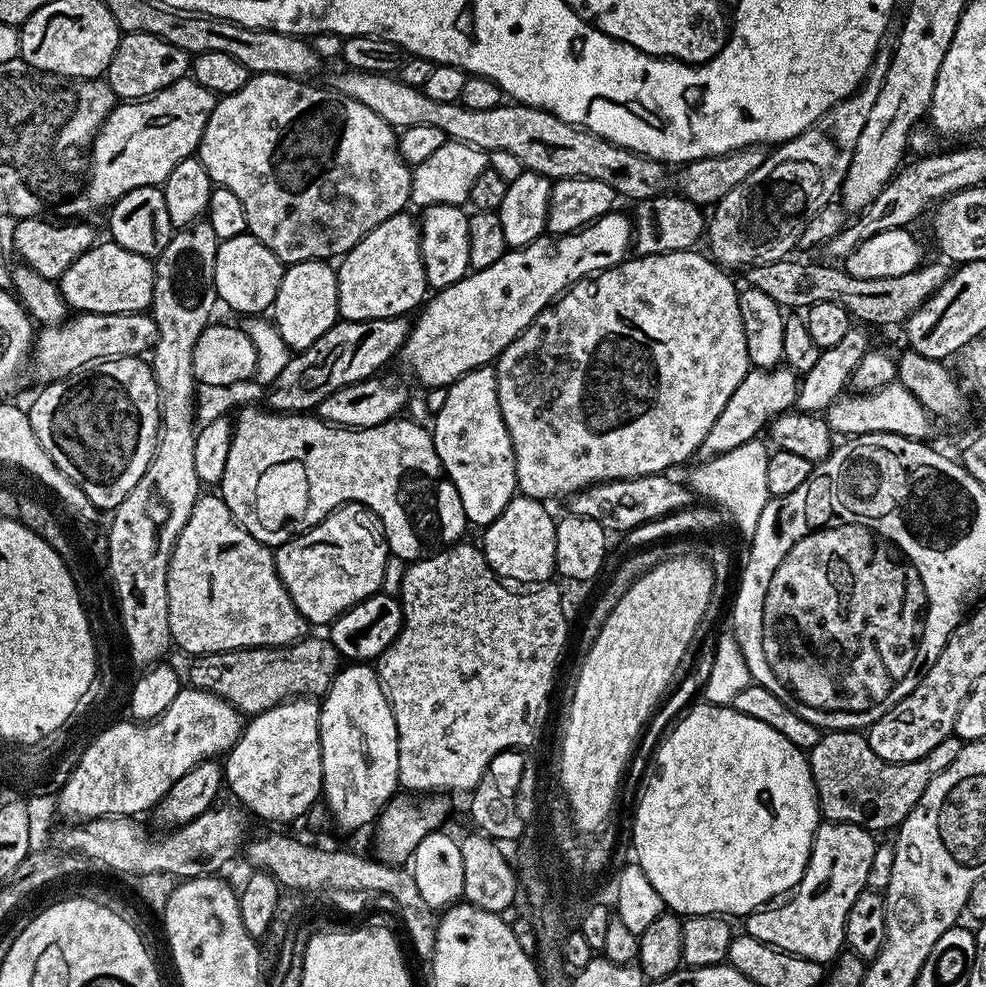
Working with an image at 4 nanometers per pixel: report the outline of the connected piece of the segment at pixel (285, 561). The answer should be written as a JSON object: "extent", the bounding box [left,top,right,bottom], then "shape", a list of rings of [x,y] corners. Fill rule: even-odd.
{"extent":[274,502,389,625],"shape":[[[355,502],[341,504],[319,524],[307,529],[279,545],[274,552],[276,569],[284,588],[290,594],[294,606],[304,615],[309,625],[331,625],[347,608],[353,608],[359,600],[375,596],[381,591],[383,572],[389,558],[389,550],[380,521],[373,517],[370,509]]]}

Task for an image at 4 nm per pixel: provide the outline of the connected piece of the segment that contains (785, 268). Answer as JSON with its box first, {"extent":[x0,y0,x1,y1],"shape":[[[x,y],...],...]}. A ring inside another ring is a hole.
{"extent":[747,259,950,328],"shape":[[[792,259],[775,260],[747,269],[747,283],[753,288],[763,290],[765,294],[770,294],[770,298],[774,298],[774,302],[778,302],[785,310],[807,310],[813,304],[834,302],[841,304],[861,325],[877,324],[880,328],[886,327],[887,324],[903,325],[923,304],[927,304],[950,275],[947,263],[924,262],[915,272],[898,277],[856,278],[843,267],[833,266],[831,263],[803,264],[800,260]]]}

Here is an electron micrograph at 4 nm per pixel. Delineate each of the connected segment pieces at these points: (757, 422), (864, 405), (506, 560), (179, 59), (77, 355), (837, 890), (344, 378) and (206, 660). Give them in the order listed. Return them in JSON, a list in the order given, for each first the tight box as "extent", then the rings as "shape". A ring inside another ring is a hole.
[{"extent":[702,366,800,457],"shape":[[[787,366],[779,368],[752,368],[738,382],[738,390],[730,394],[730,402],[722,408],[722,414],[710,426],[702,445],[709,457],[720,456],[724,452],[738,450],[738,446],[753,443],[760,431],[767,429],[777,416],[789,411],[795,405],[800,394],[800,383],[797,373]]]},{"extent":[826,382,933,442],"shape":[[[899,382],[869,391],[867,394],[848,395],[841,395],[840,399],[826,409],[828,427],[833,433],[845,432],[843,435],[848,438],[868,438],[873,432],[893,432],[921,442],[929,439],[933,417],[920,404],[920,400]]]},{"extent":[483,494,556,586],"shape":[[[517,494],[506,510],[483,529],[484,560],[501,580],[517,580],[520,586],[539,586],[553,579],[556,572],[556,520],[544,508],[547,507],[541,501]]]},{"extent":[106,32,190,101],"shape":[[[125,32],[118,42],[118,50],[114,50],[114,58],[110,58],[110,66],[106,79],[112,93],[121,101],[147,100],[155,92],[161,92],[174,82],[185,79],[190,72],[189,53],[178,46],[170,46],[170,42],[162,42],[162,38],[154,38],[154,34],[141,32]]]},{"extent":[30,311,157,382],"shape":[[[147,311],[72,314],[61,324],[49,324],[35,333],[30,368],[32,364],[32,372],[40,382],[63,380],[71,372],[79,372],[81,368],[101,360],[117,360],[123,356],[143,357],[155,348],[157,339],[156,323]]]},{"extent":[746,823,877,965],"shape":[[[821,823],[816,830],[816,837],[812,839],[813,853],[800,883],[796,885],[787,899],[780,902],[785,902],[785,904],[777,903],[775,906],[765,906],[751,912],[746,918],[747,935],[758,938],[758,942],[769,944],[771,948],[780,948],[783,952],[789,952],[822,965],[835,961],[845,947],[844,927],[848,917],[848,908],[854,902],[856,893],[867,885],[868,872],[872,868],[876,845],[877,841],[873,833],[867,828],[861,828],[859,824]]]},{"extent":[266,316,409,414],"shape":[[[404,316],[377,320],[341,319],[314,346],[292,354],[282,372],[266,388],[267,407],[273,412],[308,414],[320,405],[322,398],[334,394],[347,384],[370,380],[391,356],[395,357],[408,337],[409,321]]]},{"extent":[186,636,342,718],"shape":[[[311,636],[277,648],[239,648],[195,657],[188,668],[188,676],[186,672],[187,683],[220,696],[248,718],[283,700],[319,697],[327,692],[333,677],[340,671],[342,657],[331,640]]]}]

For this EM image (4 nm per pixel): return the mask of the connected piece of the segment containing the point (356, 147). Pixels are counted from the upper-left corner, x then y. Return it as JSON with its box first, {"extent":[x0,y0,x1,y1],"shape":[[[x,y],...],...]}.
{"extent":[198,72,412,266],"shape":[[[269,72],[249,75],[246,86],[242,86],[242,90],[217,99],[214,110],[206,122],[206,130],[202,134],[198,149],[198,163],[206,170],[213,185],[230,190],[230,194],[236,195],[238,202],[242,202],[242,210],[246,210],[248,232],[254,238],[258,238],[258,242],[262,242],[262,246],[271,250],[285,266],[301,264],[307,260],[328,262],[333,259],[331,256],[343,257],[344,253],[350,251],[364,235],[374,230],[374,226],[386,222],[386,218],[403,212],[409,207],[408,195],[412,185],[412,168],[401,160],[397,133],[387,122],[378,118],[374,110],[366,110],[366,106],[362,106],[362,102],[354,98],[346,98],[342,93],[329,90],[327,87],[326,89],[315,88],[312,84],[304,83],[308,82],[300,78],[279,76]]]}

